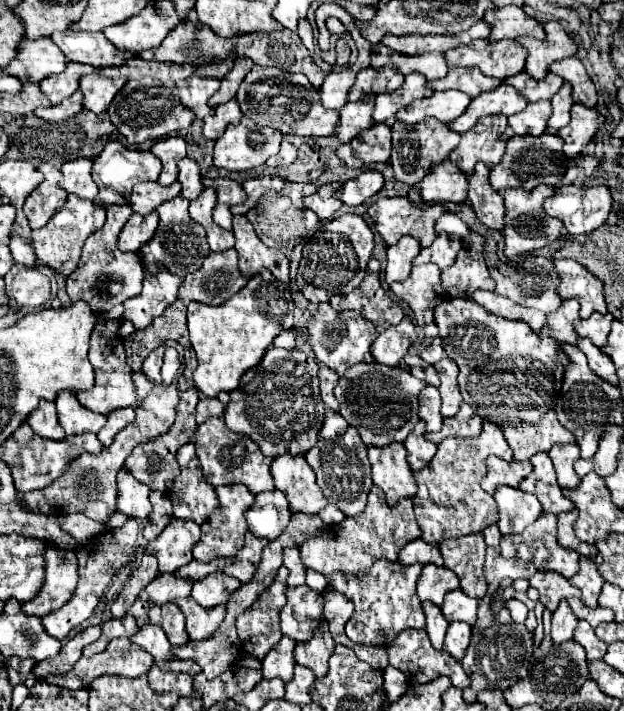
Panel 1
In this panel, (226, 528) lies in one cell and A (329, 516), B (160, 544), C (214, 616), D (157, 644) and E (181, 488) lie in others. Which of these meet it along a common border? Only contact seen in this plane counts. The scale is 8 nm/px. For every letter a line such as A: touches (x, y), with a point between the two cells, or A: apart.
A: apart
B: touches (196, 542)
C: apart
D: apart
E: touches (217, 505)

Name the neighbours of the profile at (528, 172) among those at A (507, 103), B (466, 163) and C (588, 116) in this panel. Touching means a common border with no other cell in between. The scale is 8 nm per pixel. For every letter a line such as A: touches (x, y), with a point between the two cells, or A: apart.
A: apart
B: touches (501, 157)
C: touches (562, 145)

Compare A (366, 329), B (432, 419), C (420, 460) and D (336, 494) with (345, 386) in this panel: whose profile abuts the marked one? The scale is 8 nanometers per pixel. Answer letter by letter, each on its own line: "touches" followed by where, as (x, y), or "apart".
A: touches (356, 364)
B: touches (418, 402)
C: touches (411, 430)
D: touches (359, 435)

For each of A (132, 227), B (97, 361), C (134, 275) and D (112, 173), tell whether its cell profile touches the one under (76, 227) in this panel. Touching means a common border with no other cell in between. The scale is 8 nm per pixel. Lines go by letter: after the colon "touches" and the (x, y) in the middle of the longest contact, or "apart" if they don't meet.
A: apart
B: apart
C: touches (85, 241)
D: touches (97, 206)

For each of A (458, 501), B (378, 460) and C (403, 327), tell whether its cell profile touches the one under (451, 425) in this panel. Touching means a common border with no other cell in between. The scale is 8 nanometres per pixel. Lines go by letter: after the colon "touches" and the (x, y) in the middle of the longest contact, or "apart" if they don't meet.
A: touches (464, 437)
B: apart
C: apart

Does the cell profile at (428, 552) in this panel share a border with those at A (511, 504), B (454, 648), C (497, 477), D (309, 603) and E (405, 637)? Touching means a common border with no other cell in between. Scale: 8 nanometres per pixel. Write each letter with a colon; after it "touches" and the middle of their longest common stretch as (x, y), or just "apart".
A: apart
B: apart
C: apart
D: apart
E: apart

